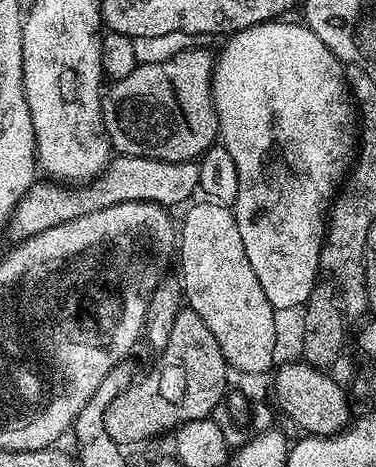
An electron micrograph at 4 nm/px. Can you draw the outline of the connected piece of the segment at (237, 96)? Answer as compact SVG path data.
M277 18L268 21L267 24L255 24L244 28L240 32L233 32L227 37L228 40L221 50L220 56L215 57L212 70L212 101L218 114L220 123L219 143L230 150L234 162L238 166L238 198L234 205L236 221L238 222L238 234L242 234L242 246L246 246L246 258L250 258L250 266L254 266L254 274L258 274L258 283L270 298L270 306L277 313L284 314L287 308L303 309L308 303L314 286L321 279L320 251L324 245L324 233L328 222L328 214L332 207L332 201L336 199L354 161L358 151L358 116L354 111L354 101L350 95L350 89L346 79L346 68L336 57L303 23L283 24L283 19Z

